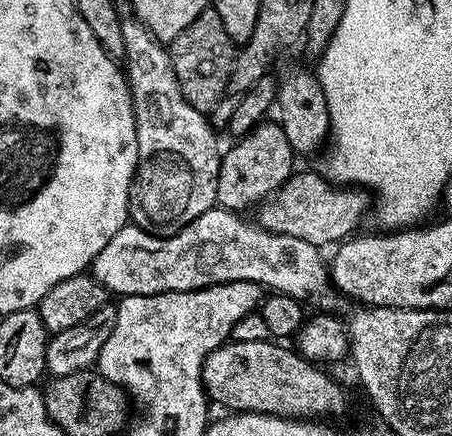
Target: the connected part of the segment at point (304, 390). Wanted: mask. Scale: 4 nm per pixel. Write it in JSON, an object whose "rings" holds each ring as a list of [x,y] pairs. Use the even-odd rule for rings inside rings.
{"rings":[[[274,339],[257,341],[256,343],[240,343],[229,340],[225,345],[216,347],[204,359],[202,368],[202,386],[211,402],[223,405],[223,410],[236,413],[267,413],[277,417],[293,417],[295,419],[327,419],[333,413],[342,413],[346,409],[346,393],[325,373],[325,368],[312,361],[306,361],[293,348],[285,349],[285,344]]]}

